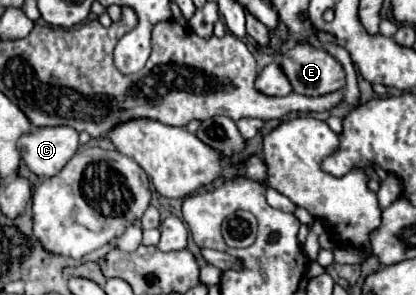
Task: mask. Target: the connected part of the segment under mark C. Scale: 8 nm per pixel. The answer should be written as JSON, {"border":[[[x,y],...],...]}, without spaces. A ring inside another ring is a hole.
{"border":[[[34,127],[18,141],[22,161],[38,177],[58,175],[78,147],[78,131],[72,127]]]}

